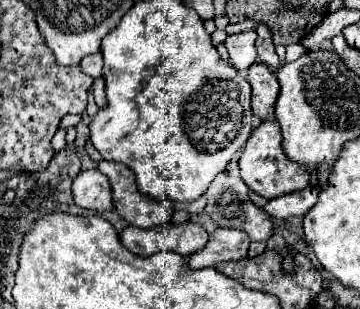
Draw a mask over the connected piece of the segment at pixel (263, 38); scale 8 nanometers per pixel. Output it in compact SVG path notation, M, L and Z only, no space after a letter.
M258 23L256 25L256 33L258 33L258 39L256 39L256 51L258 51L258 59L270 69L270 71L276 71L278 65L280 65L280 59L274 51L274 45L272 45L272 39L270 39L270 31L264 23Z

